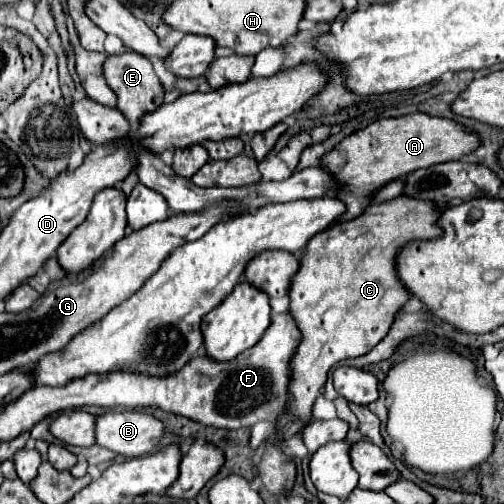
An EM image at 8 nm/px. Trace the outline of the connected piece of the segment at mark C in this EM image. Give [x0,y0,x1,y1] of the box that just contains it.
[277,195,443,427]

